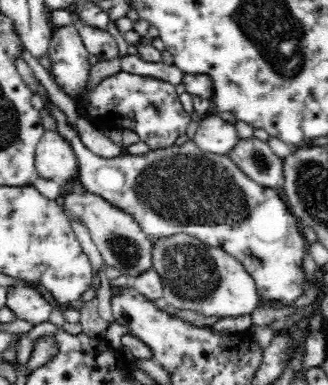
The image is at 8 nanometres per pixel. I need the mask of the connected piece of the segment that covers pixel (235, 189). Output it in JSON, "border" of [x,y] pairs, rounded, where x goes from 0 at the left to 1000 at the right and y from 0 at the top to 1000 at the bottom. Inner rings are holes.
{"border":[[[140,257],[140,268],[155,273],[177,314],[171,338],[223,377],[238,405],[238,449],[256,494],[317,509],[348,538],[396,551],[457,629],[491,613],[579,605],[631,636],[671,642],[732,675],[780,730],[799,787],[878,790],[921,766],[915,691],[942,631],[918,605],[915,574],[884,553],[857,499],[780,478],[695,403],[619,395],[585,361],[555,379],[479,387],[445,405],[402,405],[372,392],[360,392],[360,408],[348,413],[296,405],[247,369],[238,343],[207,335],[198,304],[152,260]]]}

